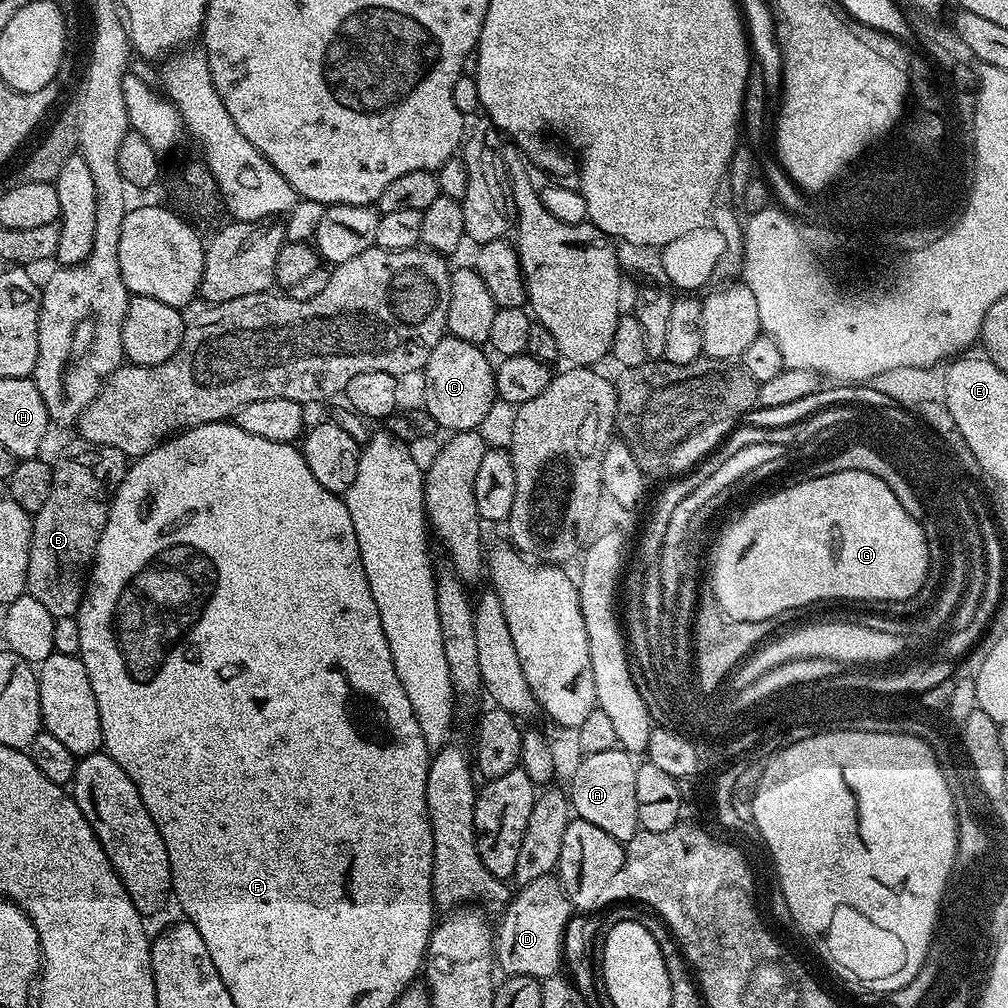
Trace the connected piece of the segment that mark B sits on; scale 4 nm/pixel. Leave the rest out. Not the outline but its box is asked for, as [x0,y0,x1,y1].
[26,438,130,616]

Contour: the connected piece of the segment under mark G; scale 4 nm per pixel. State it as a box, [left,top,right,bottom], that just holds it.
[710,470,930,622]

